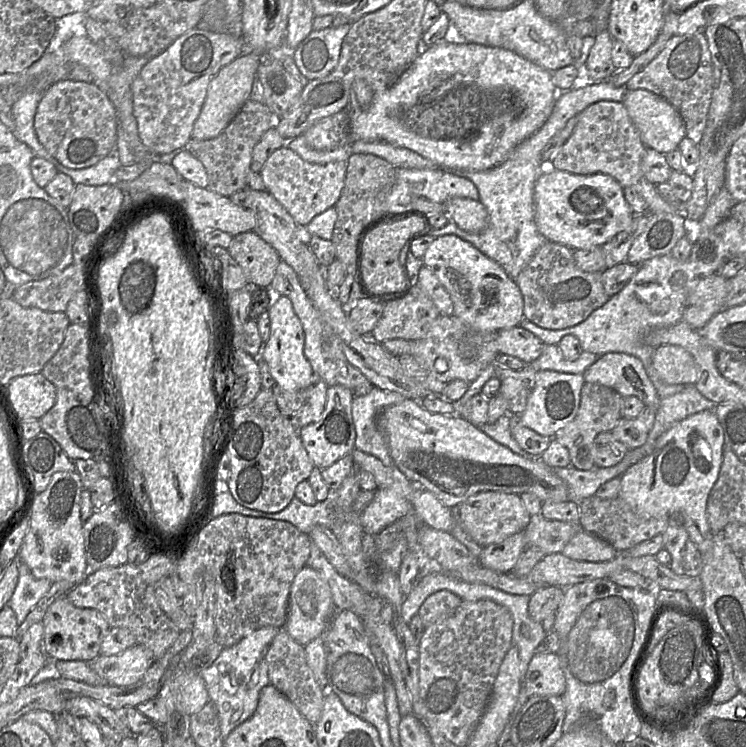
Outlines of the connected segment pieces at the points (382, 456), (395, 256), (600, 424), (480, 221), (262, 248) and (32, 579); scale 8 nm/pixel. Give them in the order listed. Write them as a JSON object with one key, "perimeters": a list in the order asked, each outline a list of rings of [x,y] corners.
{"perimeters":[[[[376,386],[366,395],[353,397],[352,418],[356,430],[354,449],[375,456],[386,466],[395,465],[376,420],[385,408],[398,404],[405,398],[398,392]]],[[[421,213],[373,219],[359,240],[360,270],[367,288],[373,293],[396,292],[404,286],[404,271],[399,255],[402,248],[429,224]]],[[[585,382],[580,394],[580,406],[575,418],[556,432],[554,438],[564,446],[570,456],[571,466],[589,471],[597,468],[591,449],[595,438],[603,432],[611,432],[620,421],[623,397],[613,389],[597,383]]],[[[452,197],[445,202],[445,214],[448,222],[454,222],[459,228],[471,233],[484,230],[489,215],[481,202],[464,197]]],[[[248,231],[233,236],[227,250],[241,266],[249,285],[270,287],[281,258],[256,232]]],[[[18,561],[18,573],[17,585],[7,605],[15,612],[20,625],[34,605],[50,589],[52,581],[47,578],[36,578],[29,567],[21,561]]]]}

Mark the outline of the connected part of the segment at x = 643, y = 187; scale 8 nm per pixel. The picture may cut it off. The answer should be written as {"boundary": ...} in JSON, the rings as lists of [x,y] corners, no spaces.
{"boundary":[[[598,101],[586,107],[577,124],[550,161],[550,168],[579,175],[602,173],[612,176],[623,188],[632,188],[645,200],[648,212],[677,213],[684,216],[684,204],[672,205],[663,199],[656,185],[648,181],[642,170],[646,151],[640,133],[622,102]]]}

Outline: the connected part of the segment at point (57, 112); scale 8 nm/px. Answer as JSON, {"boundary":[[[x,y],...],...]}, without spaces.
{"boundary":[[[63,79],[44,92],[35,113],[34,129],[39,142],[63,166],[87,168],[98,163],[115,147],[118,139],[117,112],[97,84]]]}

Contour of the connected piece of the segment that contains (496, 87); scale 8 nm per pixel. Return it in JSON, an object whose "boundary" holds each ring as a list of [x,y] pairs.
{"boundary":[[[463,40],[441,41],[430,48],[427,47],[427,50],[423,54],[418,55],[390,88],[382,93],[374,93],[371,104],[367,109],[362,112],[350,113],[349,135],[351,141],[385,141],[395,146],[407,148],[432,160],[438,165],[450,169],[484,171],[502,164],[518,145],[543,127],[554,109],[558,94],[559,89],[554,86],[550,71],[523,58],[513,51]]]}

